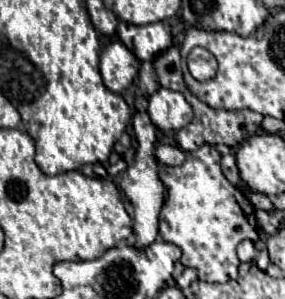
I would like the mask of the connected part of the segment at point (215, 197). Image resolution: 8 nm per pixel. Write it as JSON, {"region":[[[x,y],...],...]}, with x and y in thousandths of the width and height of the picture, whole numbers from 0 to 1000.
{"region":[[[719,482],[677,508],[635,555],[565,555],[558,589],[579,615],[579,676],[558,709],[558,783],[579,809],[635,829],[635,883],[698,903],[719,943],[796,943],[832,930],[839,863],[825,823],[853,803],[902,803],[909,756],[895,696],[867,656],[818,622],[775,575],[775,515],[754,488]]]}

